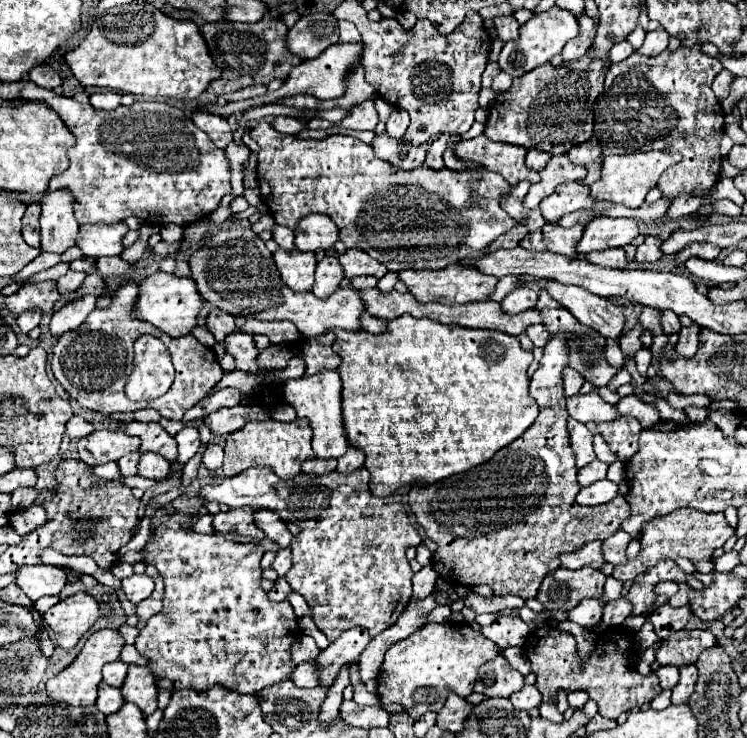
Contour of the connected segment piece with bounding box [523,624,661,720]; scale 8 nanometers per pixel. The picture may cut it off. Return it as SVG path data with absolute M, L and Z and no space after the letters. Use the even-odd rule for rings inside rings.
M543 624L527 636L527 642L523 648L531 662L531 670L537 674L535 686L543 694L545 702L557 700L559 690L563 690L567 694L573 690L583 690L589 694L589 698L593 698L599 704L601 716L617 720L619 714L623 714L635 706L643 706L647 702L651 702L661 692L655 672L651 672L649 676L641 676L637 670L629 670L629 666L625 666L631 660L631 656L635 654L633 646L635 644L627 636L625 630L611 628L603 634L599 634L591 660L587 660L587 664L579 664L575 638L565 630Z

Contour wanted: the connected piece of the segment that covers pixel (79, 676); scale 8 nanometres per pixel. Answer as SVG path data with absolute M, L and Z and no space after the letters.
M99 630L99 632L91 634L91 638L85 642L85 646L83 646L81 654L75 658L75 662L47 682L49 698L53 698L57 702L67 702L71 706L93 706L97 700L99 682L103 680L101 668L107 662L119 660L123 646L125 646L125 640L119 634L119 630Z

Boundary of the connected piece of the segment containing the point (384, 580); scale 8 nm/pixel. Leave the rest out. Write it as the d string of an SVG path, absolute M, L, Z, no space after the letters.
M263 466L249 468L241 472L239 476L225 478L221 484L215 486L203 486L201 498L219 504L227 504L229 508L263 508L279 512L279 516L285 522L293 522L297 518L297 524L301 528L299 536L291 542L291 554L293 554L293 566L291 572L287 572L287 582L295 592L299 592L313 614L313 622L317 628L327 636L329 642L337 640L341 632L351 630L355 626L367 628L371 636L377 636L379 632L393 626L399 618L399 614L405 610L405 606L411 600L411 568L409 560L405 558L405 552L409 546L419 546L421 536L419 532L409 524L407 512L397 496L391 498L375 498L369 492L369 472L367 468L357 468L351 474L339 474L331 472L325 476L309 476L299 474L293 480L281 480L275 472Z

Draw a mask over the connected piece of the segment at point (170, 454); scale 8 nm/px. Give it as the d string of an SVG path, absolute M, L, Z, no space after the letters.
M129 422L125 428L125 434L139 436L141 446L139 452L157 452L169 462L175 462L177 458L177 444L175 438L171 438L161 424L145 424L145 422Z

